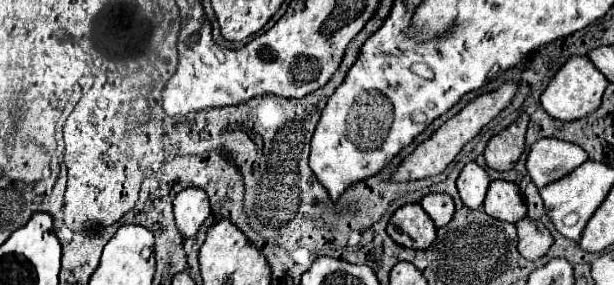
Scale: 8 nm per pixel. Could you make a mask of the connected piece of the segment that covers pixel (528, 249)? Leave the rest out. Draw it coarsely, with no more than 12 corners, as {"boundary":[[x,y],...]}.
{"boundary":[[528,217],[516,223],[518,253],[536,261],[552,235]]}

